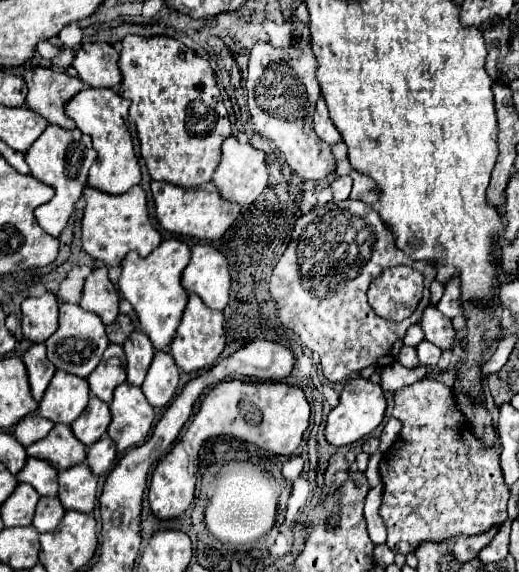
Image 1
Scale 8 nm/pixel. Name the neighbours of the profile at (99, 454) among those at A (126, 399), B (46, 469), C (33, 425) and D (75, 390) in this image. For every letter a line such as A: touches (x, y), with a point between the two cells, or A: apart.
A: touches (113, 442)
B: apart
C: apart
D: apart

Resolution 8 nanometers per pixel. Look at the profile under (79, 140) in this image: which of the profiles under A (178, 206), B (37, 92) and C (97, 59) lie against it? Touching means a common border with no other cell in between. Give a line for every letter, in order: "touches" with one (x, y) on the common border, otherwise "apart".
A: apart
B: touches (61, 127)
C: apart

